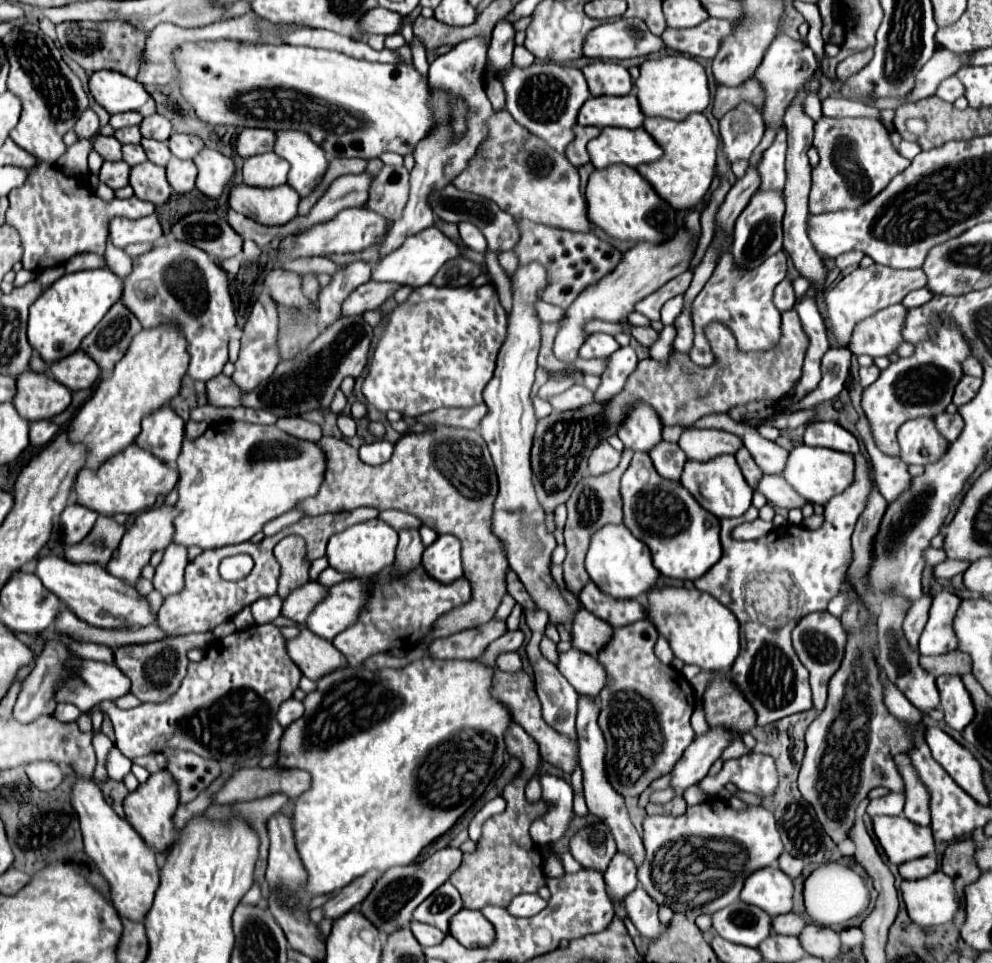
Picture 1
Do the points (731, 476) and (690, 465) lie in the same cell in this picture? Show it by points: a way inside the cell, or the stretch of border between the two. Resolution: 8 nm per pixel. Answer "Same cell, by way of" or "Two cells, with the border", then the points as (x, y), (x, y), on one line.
Same cell, by way of (727, 474)

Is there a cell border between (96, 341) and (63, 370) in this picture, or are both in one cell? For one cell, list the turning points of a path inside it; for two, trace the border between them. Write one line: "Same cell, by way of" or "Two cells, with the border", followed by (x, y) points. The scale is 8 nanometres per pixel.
Two cells, with the border (80, 349), (83, 349), (97, 363), (97, 366), (99, 366), (100, 368), (101, 376)

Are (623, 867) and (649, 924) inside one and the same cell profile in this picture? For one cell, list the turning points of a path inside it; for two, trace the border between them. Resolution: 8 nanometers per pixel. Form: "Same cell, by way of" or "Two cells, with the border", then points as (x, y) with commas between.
Two cells, with the border (624, 901), (624, 899), (628, 897), (630, 893), (632, 893), (634, 887), (637, 887), (638, 885)

